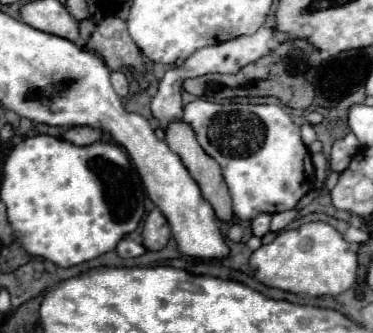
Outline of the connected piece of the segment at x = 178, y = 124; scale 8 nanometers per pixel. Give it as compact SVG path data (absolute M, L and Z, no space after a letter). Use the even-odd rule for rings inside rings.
M173 121L173 123L169 123L169 125L167 125L165 133L167 133L165 141L167 141L169 149L181 157L183 165L189 169L189 173L193 175L193 179L195 179L195 181L197 181L197 185L201 187L203 197L205 197L205 199L213 205L217 219L221 219L221 221L231 221L231 219L233 219L231 195L229 195L229 189L227 189L225 179L223 179L223 175L221 175L221 167L219 167L219 163L217 163L213 157L205 155L205 151L203 151L203 149L201 149L201 145L197 143L197 139L195 139L193 129L189 127L189 123L185 123L185 121Z

